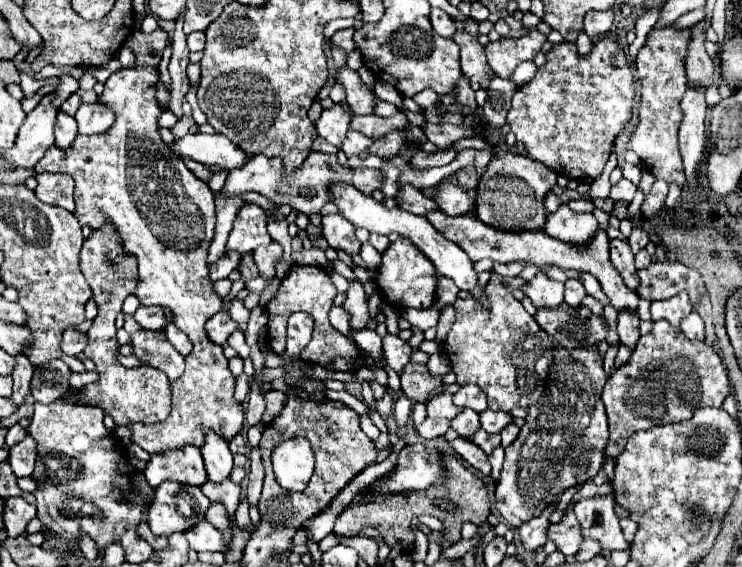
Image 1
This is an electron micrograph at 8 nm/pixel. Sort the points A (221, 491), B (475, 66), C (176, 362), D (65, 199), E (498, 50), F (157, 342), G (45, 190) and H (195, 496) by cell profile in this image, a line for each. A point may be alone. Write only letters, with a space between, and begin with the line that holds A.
A
B
C F
D G
E
H

